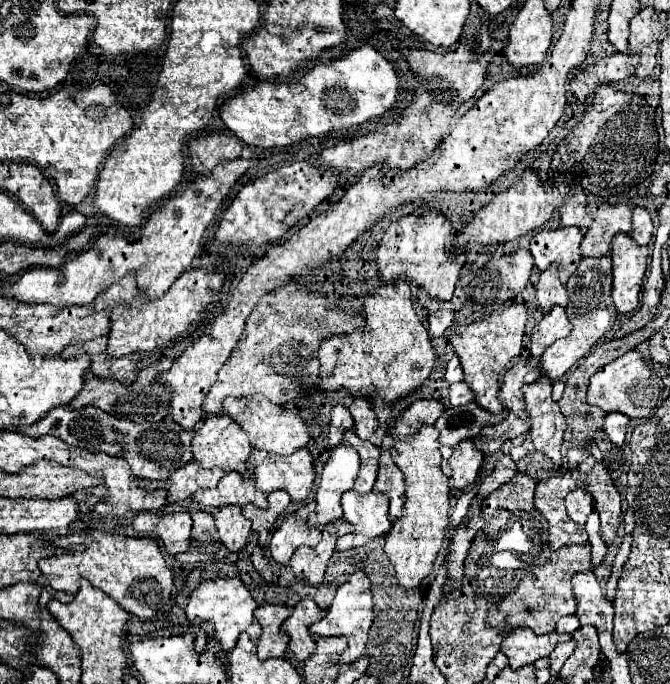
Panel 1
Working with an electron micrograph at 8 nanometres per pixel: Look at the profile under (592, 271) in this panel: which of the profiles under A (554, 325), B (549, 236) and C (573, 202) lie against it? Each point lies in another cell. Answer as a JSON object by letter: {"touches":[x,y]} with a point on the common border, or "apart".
{"A":{"touches":[560,337]},"B":{"touches":[574,271]},"C":"apart"}

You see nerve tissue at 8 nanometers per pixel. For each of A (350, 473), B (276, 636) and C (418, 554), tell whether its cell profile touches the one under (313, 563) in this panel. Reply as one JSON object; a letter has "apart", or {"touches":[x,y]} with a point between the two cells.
{"A":{"touches":[332,521]},"B":"apart","C":"apart"}

